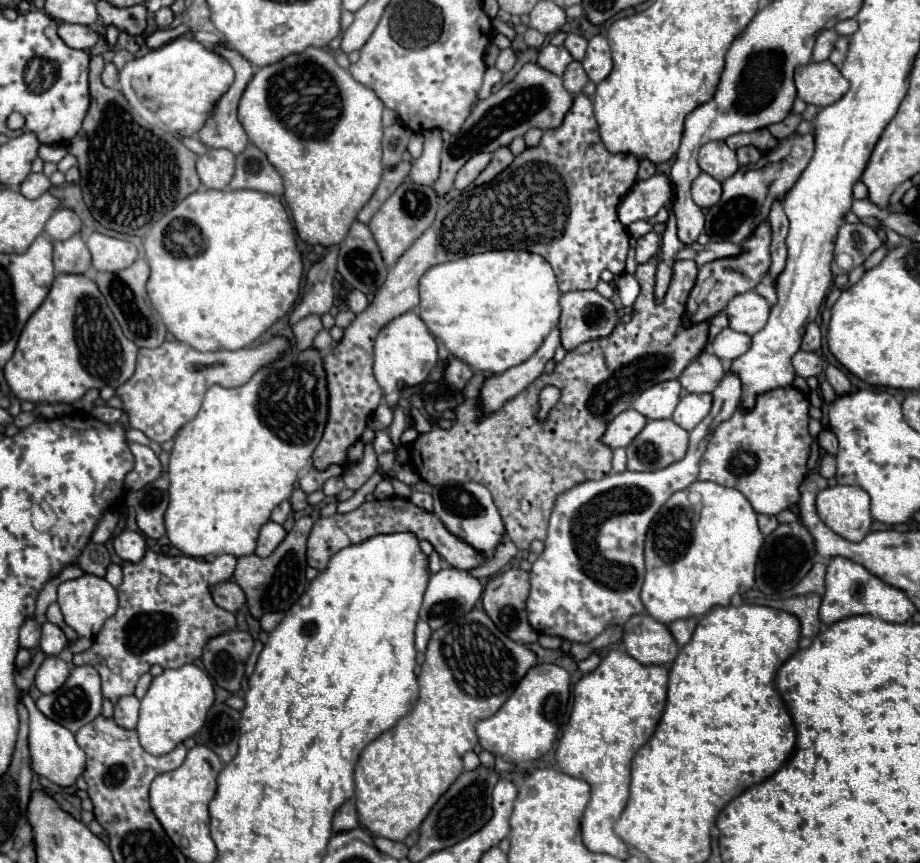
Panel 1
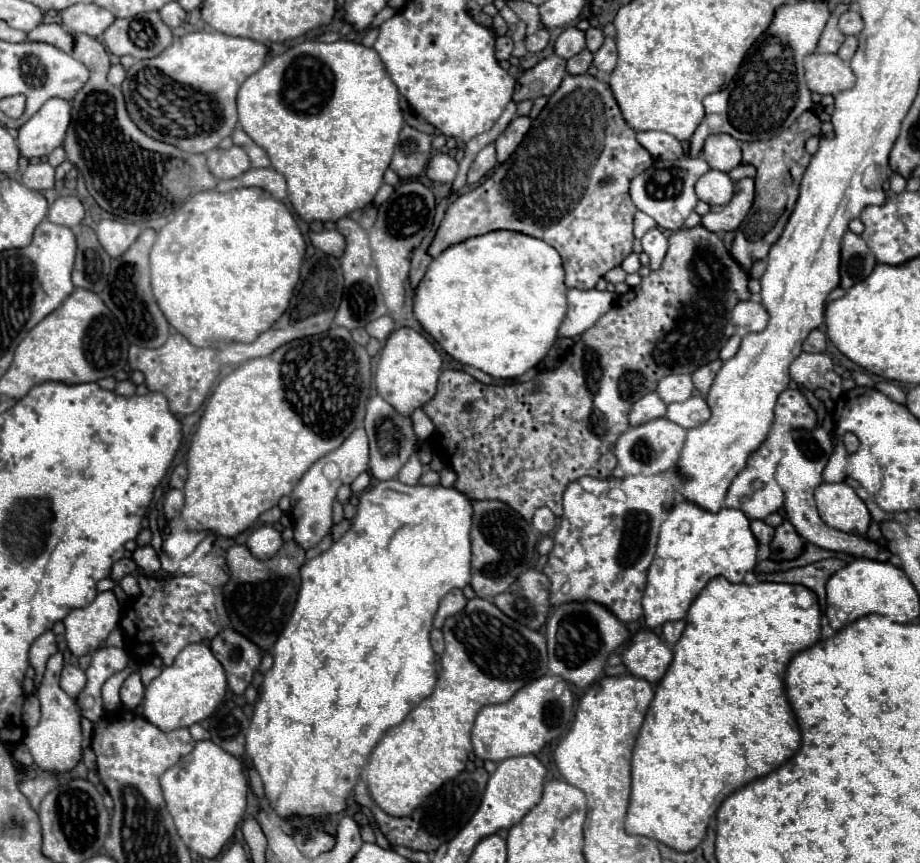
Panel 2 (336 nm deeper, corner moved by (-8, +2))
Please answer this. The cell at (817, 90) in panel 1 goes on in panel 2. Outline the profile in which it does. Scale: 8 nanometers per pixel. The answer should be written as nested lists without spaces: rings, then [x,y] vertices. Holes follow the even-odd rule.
[[[809,54],[805,58],[805,78],[809,90],[821,96],[835,96],[855,86],[855,74],[837,54]]]

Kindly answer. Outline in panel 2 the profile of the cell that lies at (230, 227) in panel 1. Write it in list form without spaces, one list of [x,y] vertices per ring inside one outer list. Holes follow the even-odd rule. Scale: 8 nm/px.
[[[207,190],[185,202],[173,220],[159,230],[151,248],[151,286],[169,324],[193,342],[193,346],[205,348],[217,342],[253,342],[287,310],[299,280],[303,256],[305,240],[293,214],[267,190]]]

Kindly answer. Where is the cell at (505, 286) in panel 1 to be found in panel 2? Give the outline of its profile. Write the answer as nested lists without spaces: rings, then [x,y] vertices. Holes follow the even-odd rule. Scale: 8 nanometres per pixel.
[[[497,230],[455,244],[433,258],[415,292],[413,314],[457,362],[483,370],[493,378],[515,378],[540,364],[557,339],[557,330],[567,314],[563,278],[561,258],[553,246],[525,234]]]

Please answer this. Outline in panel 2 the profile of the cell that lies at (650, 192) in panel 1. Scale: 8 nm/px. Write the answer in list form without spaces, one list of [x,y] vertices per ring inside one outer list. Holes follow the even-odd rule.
[[[683,156],[679,160],[659,160],[651,168],[647,168],[643,174],[635,176],[631,182],[631,200],[633,204],[649,214],[661,228],[667,230],[679,230],[683,228],[685,218],[693,212],[697,204],[697,194],[693,190],[699,176],[703,176],[709,170],[709,164],[703,158],[689,158]]]

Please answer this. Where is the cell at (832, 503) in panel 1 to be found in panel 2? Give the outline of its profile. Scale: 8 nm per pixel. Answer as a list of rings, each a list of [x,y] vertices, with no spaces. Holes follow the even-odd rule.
[[[845,482],[827,484],[815,488],[815,502],[821,518],[831,526],[847,534],[865,536],[871,524],[871,514],[857,492]]]

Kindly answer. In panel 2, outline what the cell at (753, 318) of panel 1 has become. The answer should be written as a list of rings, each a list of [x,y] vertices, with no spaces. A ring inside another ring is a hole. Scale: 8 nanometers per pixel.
[[[745,300],[745,302],[739,302],[733,308],[731,322],[735,326],[745,328],[747,332],[761,332],[769,322],[769,314],[767,314],[767,310],[765,310],[765,306],[761,302]]]

